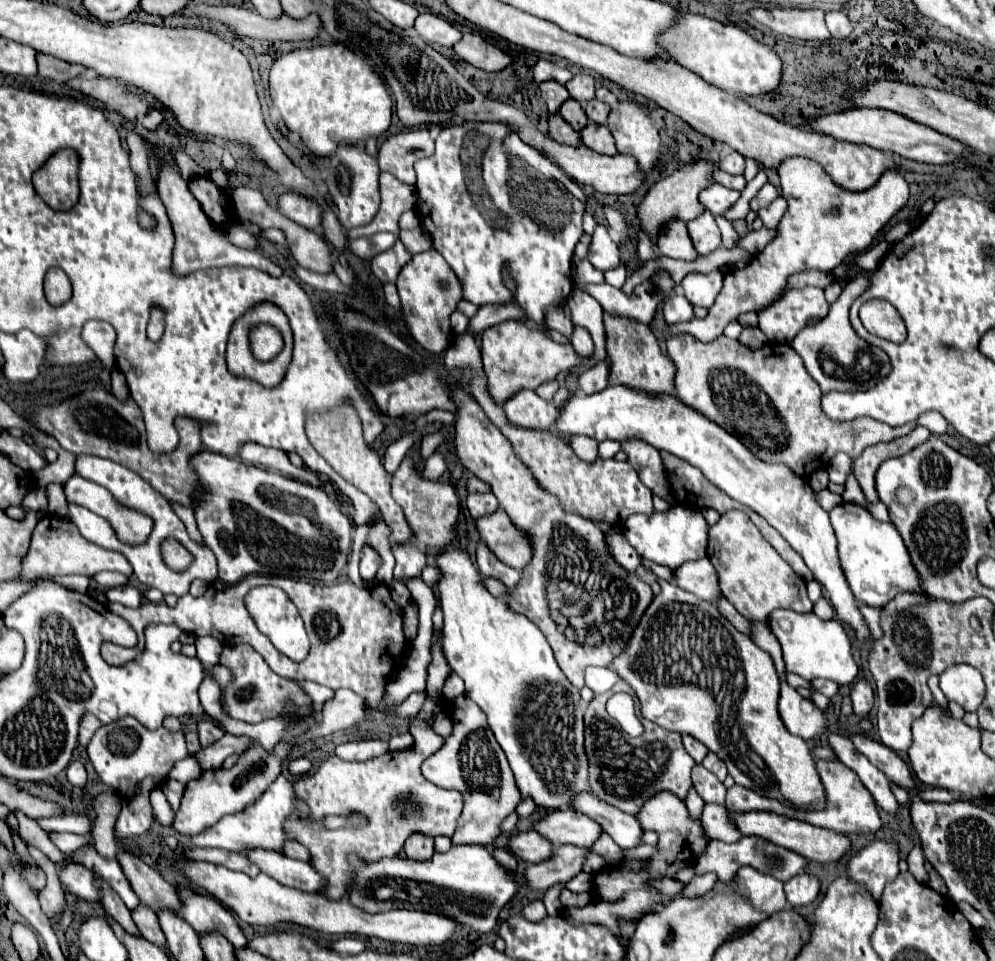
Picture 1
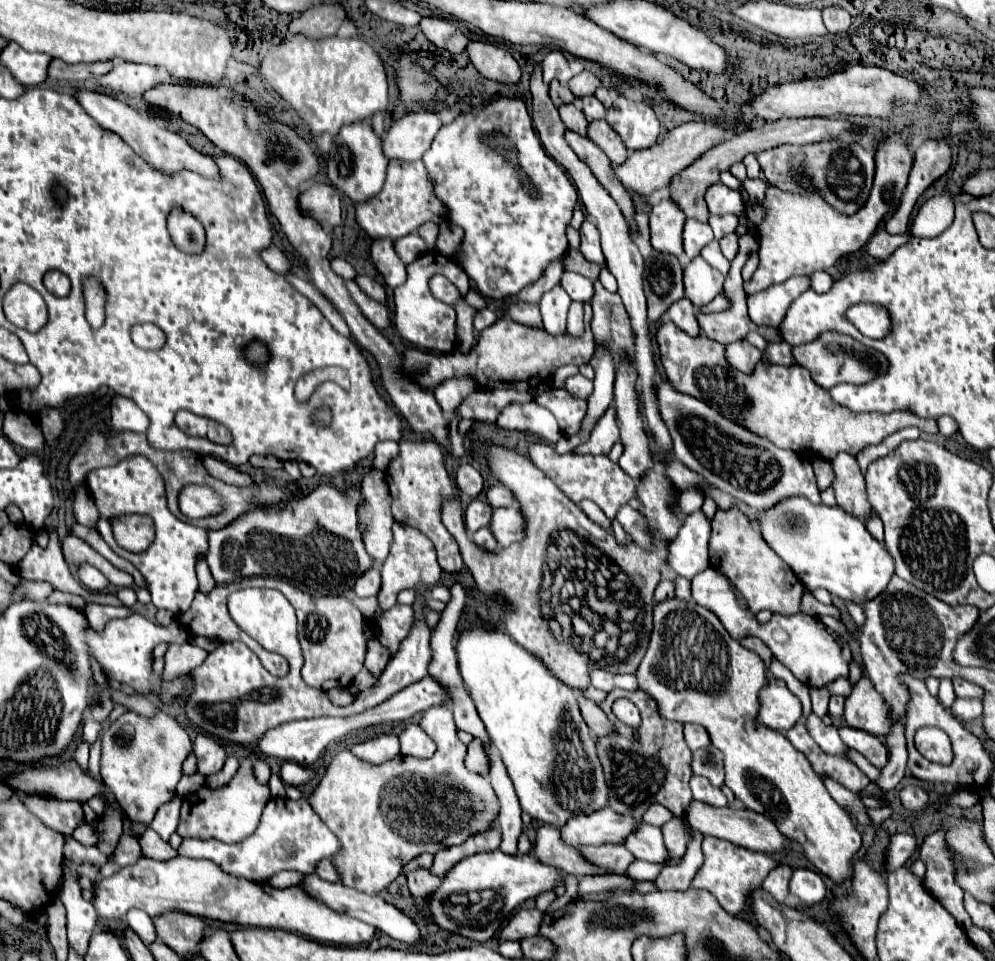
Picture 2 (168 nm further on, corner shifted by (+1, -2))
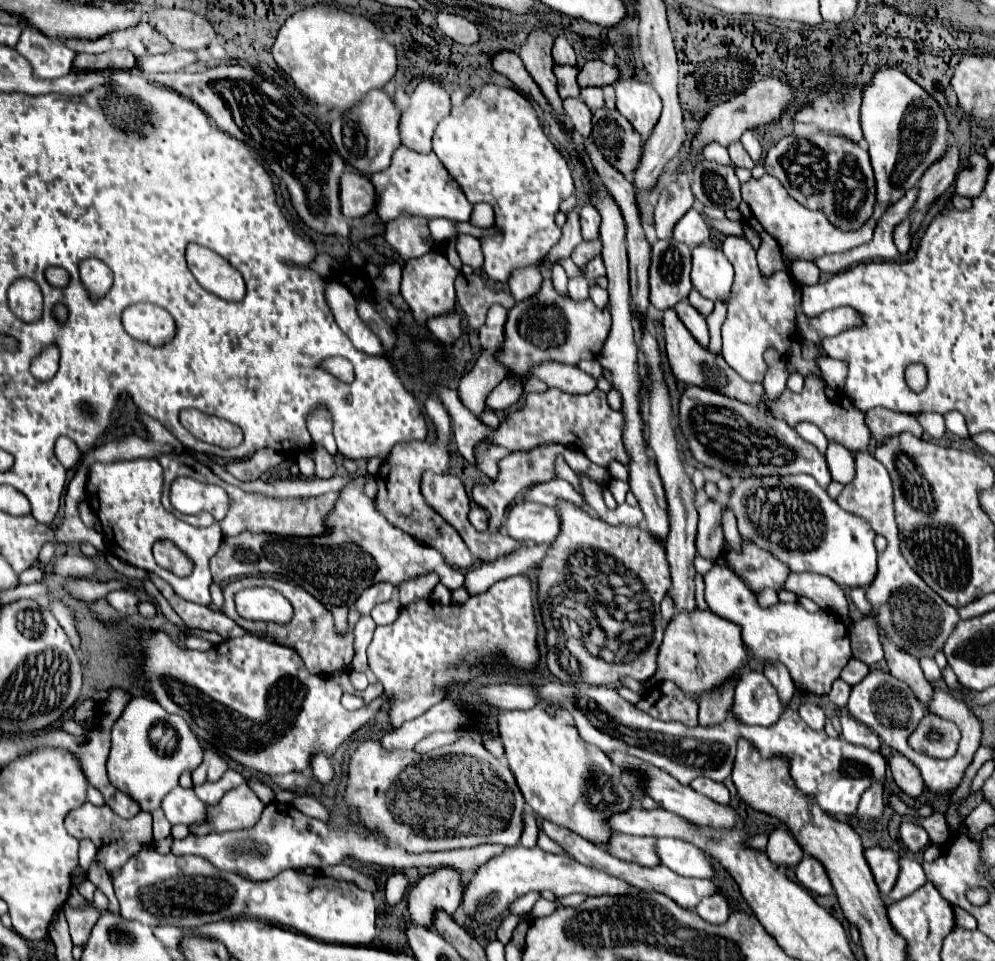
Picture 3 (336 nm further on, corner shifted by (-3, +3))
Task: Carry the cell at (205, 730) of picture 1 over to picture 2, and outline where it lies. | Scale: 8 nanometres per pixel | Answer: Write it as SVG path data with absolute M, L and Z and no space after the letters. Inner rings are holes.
M198 735L194 741L194 755L196 755L196 767L198 773L208 777L218 773L224 767L226 761L226 751L212 739L206 735Z

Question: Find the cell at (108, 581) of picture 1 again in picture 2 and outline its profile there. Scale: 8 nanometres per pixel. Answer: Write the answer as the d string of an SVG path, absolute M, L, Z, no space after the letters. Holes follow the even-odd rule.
M80 565L78 567L78 579L90 591L100 591L108 585L108 579L92 565Z

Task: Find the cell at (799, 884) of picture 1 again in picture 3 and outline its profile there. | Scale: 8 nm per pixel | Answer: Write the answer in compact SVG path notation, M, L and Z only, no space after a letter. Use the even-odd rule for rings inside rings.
M804 856L802 862L796 866L796 878L806 890L814 894L826 896L832 892L832 884L830 878L826 876L826 870L812 856Z

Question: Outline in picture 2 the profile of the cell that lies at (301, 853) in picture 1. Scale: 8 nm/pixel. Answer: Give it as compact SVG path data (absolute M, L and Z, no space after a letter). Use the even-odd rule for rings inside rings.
M320 861L316 873L320 875L320 879L328 881L328 883L342 883L342 877L340 873L336 871L336 867L332 865L332 861Z

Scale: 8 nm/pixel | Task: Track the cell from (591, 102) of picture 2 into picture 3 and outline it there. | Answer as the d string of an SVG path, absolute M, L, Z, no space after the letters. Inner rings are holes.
M584 88L582 90L582 100L588 104L590 110L604 108L604 98L602 98L602 88Z

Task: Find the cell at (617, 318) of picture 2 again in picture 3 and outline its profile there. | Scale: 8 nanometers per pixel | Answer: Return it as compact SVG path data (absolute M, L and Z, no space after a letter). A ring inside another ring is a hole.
M600 258L590 260L588 266L586 266L586 270L584 270L584 274L586 274L586 280L588 280L590 288L596 286L596 278L600 278L600 276L604 274L604 264L602 264L602 260L600 260Z

